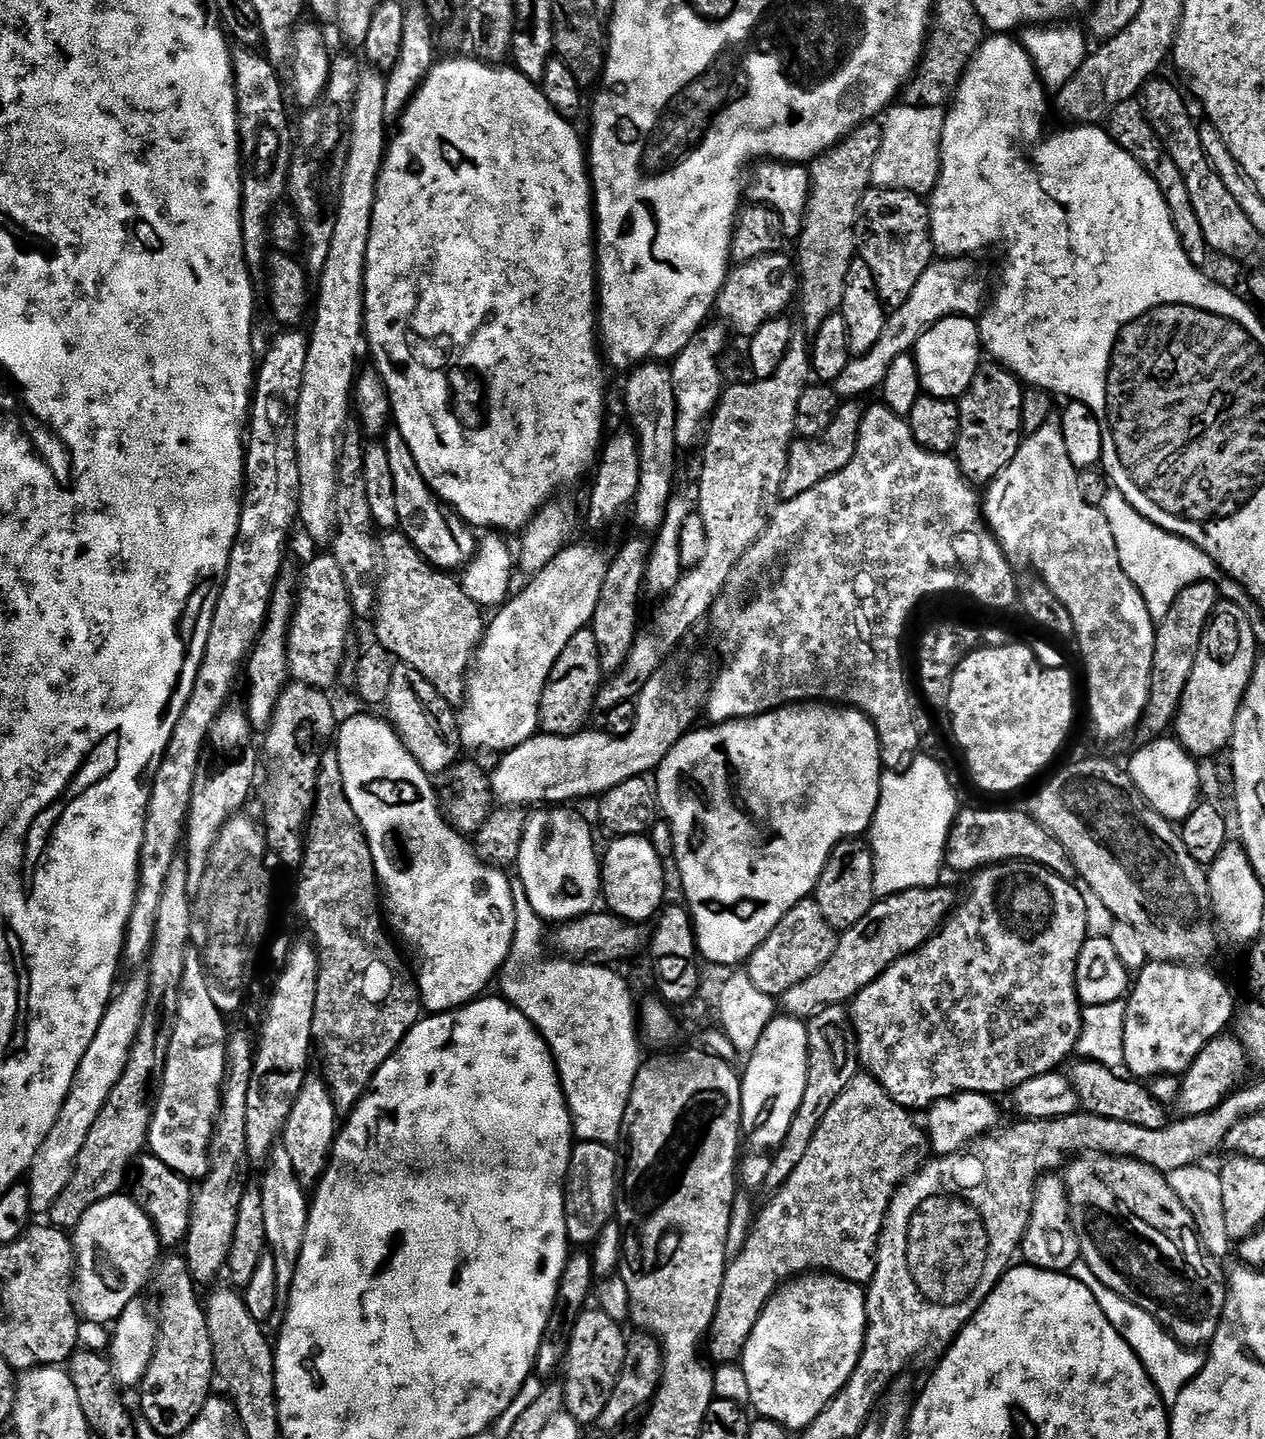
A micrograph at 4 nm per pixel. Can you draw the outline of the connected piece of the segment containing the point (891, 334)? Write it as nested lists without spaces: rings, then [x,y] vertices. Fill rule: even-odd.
[[[946,258],[928,265],[928,269],[914,282],[914,290],[910,290],[910,298],[902,302],[902,306],[891,309],[887,313],[882,330],[882,338],[870,346],[866,354],[849,360],[844,372],[836,379],[834,385],[835,394],[840,398],[860,398],[867,392],[872,392],[883,385],[886,374],[890,372],[890,366],[894,364],[894,358],[902,358],[909,355],[910,350],[915,349],[916,343],[938,322],[942,322],[951,316],[981,315],[985,307],[984,295],[988,292],[988,284],[984,276],[971,264],[968,258]]]

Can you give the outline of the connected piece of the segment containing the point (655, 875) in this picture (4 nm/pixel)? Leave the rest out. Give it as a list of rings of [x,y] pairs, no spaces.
[[[647,835],[642,836],[622,836],[611,841],[608,849],[602,852],[602,896],[608,905],[607,911],[627,922],[646,922],[661,911],[665,903],[666,875],[664,876],[664,864],[660,861],[660,856],[656,853]]]

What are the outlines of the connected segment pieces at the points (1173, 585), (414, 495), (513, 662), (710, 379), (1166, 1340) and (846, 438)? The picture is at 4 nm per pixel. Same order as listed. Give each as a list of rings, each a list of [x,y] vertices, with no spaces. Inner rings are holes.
[[[1117,490],[1108,491],[1102,511],[1108,520],[1110,540],[1118,550],[1122,570],[1140,594],[1146,594],[1148,613],[1151,614],[1153,621],[1159,622],[1166,614],[1166,610],[1170,610],[1174,598],[1178,598],[1178,594],[1183,590],[1184,582],[1186,586],[1190,586],[1198,580],[1196,568],[1188,557],[1189,549],[1185,541],[1172,535],[1171,532],[1163,532],[1157,524],[1150,523],[1146,517],[1136,512],[1123,493]],[[1116,514],[1120,514],[1120,522],[1116,522]]]
[[[395,424],[389,425],[385,431],[384,445],[394,477],[399,529],[433,568],[442,572],[452,570],[448,568],[463,569],[474,552],[474,540],[472,544],[472,536],[468,533],[471,532],[469,525],[455,512],[445,510],[443,503],[429,490]]]
[[[569,543],[564,549],[556,555],[555,558],[548,563],[540,572],[535,573],[531,577],[532,580],[520,593],[513,595],[495,613],[497,614],[493,620],[487,621],[484,636],[480,639],[480,647],[476,650],[476,655],[472,662],[472,667],[466,677],[466,691],[462,701],[464,713],[460,716],[460,736],[459,743],[466,749],[468,748],[485,748],[488,752],[496,752],[495,754],[503,754],[509,749],[519,746],[520,743],[526,742],[528,739],[537,735],[540,728],[540,699],[544,693],[544,687],[548,681],[550,670],[554,666],[554,662],[558,658],[558,654],[562,654],[562,650],[566,650],[566,642],[570,642],[570,638],[574,638],[574,634],[585,631],[591,625],[594,618],[594,610],[598,606],[598,594],[602,594],[602,582],[606,582],[606,574],[608,573],[608,565],[610,556],[607,556],[600,548],[595,548],[592,544],[576,544]]]
[[[705,325],[679,352],[671,363],[671,385],[674,388],[676,406],[675,440],[677,447],[692,445],[705,422],[713,415],[723,395],[724,382],[718,368],[718,355],[726,346],[727,329],[723,325]]]
[[[1089,1279],[1087,1286],[1090,1294],[1094,1294],[1094,1302],[1100,1307],[1102,1314],[1115,1326],[1120,1337],[1136,1353],[1140,1359],[1140,1365],[1148,1371],[1148,1376],[1156,1385],[1156,1391],[1160,1393],[1161,1397],[1174,1398],[1200,1373],[1201,1368],[1204,1367],[1205,1357],[1196,1353],[1199,1351],[1177,1343],[1153,1316],[1138,1310],[1138,1306],[1126,1302],[1121,1296],[1099,1284],[1097,1280]]]
[[[844,402],[839,405],[833,420],[820,436],[812,439],[796,438],[788,448],[788,461],[780,487],[780,500],[793,500],[798,494],[806,494],[818,482],[838,474],[846,466],[850,466],[850,458],[854,458],[854,450],[858,446],[860,437],[859,417],[862,412],[861,405],[856,402]],[[853,416],[853,420],[848,420]]]

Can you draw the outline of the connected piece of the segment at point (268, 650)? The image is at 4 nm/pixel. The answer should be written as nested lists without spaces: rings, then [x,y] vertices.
[[[277,591],[272,597],[272,604],[268,608],[268,619],[264,621],[264,628],[260,631],[260,637],[256,639],[256,645],[246,660],[246,676],[248,672],[248,708],[246,707],[246,720],[259,730],[267,729],[272,720],[272,711],[276,708],[276,702],[283,694],[290,680],[288,668],[287,644],[288,629],[292,624],[294,611],[294,596],[291,592]]]

